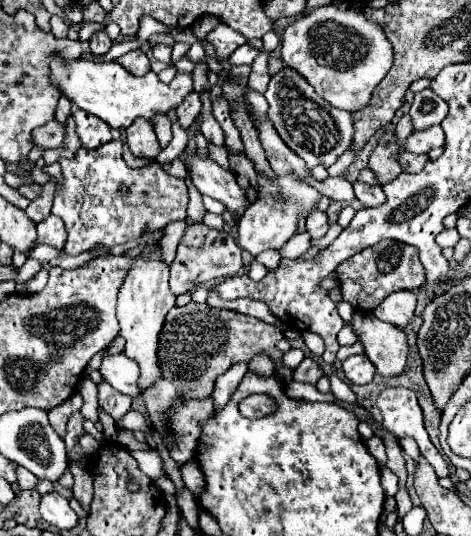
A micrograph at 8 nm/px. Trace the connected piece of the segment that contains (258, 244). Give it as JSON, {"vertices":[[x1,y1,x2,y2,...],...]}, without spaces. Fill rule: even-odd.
{"vertices":[[228,150,228,160,230,160,230,170,236,176,244,176,250,180,250,186,258,192,258,198,248,210,244,212,242,220,238,222,238,242,244,250,248,250,252,256,258,256,260,252,268,248,282,248,298,230,298,220,300,216,308,218,314,210,318,210,318,202,322,198,320,192,310,188,306,182,300,180,298,174,290,172,286,176,260,176,256,172,254,162,244,154,244,152,234,152]]}

